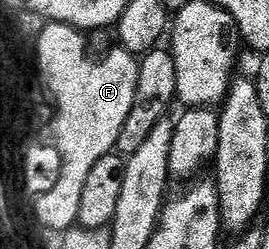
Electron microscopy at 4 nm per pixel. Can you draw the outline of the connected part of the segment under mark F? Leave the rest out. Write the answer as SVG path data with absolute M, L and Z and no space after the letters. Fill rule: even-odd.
M49 22L45 25L42 32L35 39L35 45L37 45L37 51L35 51L35 57L41 62L41 71L45 73L45 77L42 78L40 85L44 88L53 89L53 94L59 95L59 112L63 116L67 116L67 140L65 142L65 179L61 186L57 186L57 190L54 194L49 194L49 199L45 202L35 202L35 207L40 212L41 217L46 218L49 221L49 226L57 226L62 232L68 231L71 224L77 222L77 213L79 212L79 204L81 203L81 197L83 196L83 184L87 184L87 172L91 172L91 168L95 168L95 164L105 154L114 153L117 141L119 140L119 132L123 132L123 124L127 124L127 116L131 112L131 108L135 104L135 96L137 95L137 81L139 80L139 62L134 55L130 54L127 50L120 48L114 48L109 55L106 56L102 62L93 63L89 59L89 54L85 51L85 38L86 35L80 30L76 30L74 26L65 26L61 22ZM69 97L73 97L75 101L69 103Z

